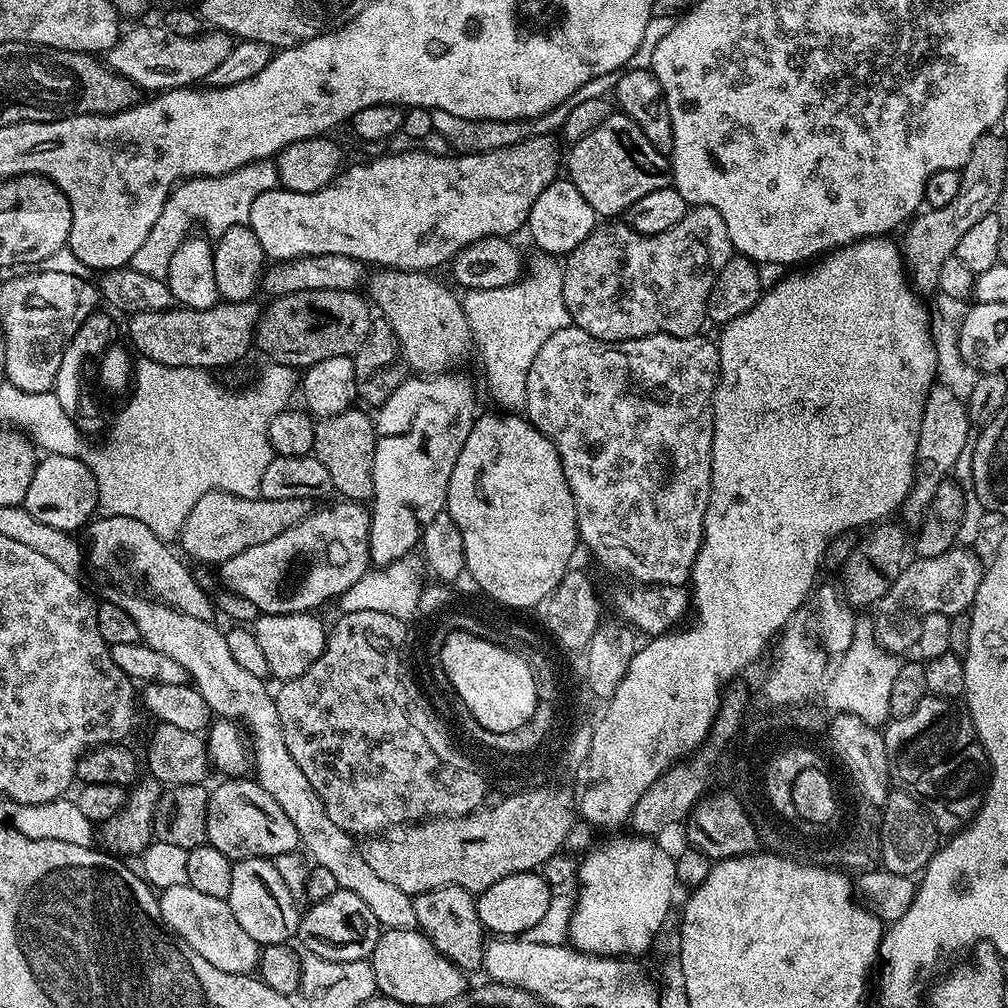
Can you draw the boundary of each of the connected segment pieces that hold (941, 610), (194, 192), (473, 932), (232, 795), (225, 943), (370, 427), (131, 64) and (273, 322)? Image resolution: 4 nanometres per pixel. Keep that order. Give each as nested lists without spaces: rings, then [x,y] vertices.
[[[957,546],[946,554],[916,558],[905,563],[904,569],[894,578],[894,586],[878,601],[880,617],[875,617],[875,634],[877,642],[891,654],[899,654],[911,649],[916,642],[918,618],[926,614],[942,614],[956,618],[959,612],[967,613],[978,594],[984,568],[974,554]]]
[[[272,162],[248,164],[226,176],[197,176],[177,184],[162,206],[162,214],[158,214],[158,222],[154,222],[146,242],[138,246],[138,254],[134,254],[130,267],[142,274],[167,277],[174,252],[189,235],[188,223],[191,220],[201,220],[212,234],[225,232],[235,224],[247,224],[254,198],[277,187],[277,184],[276,165]]]
[[[442,886],[429,892],[419,892],[412,897],[414,914],[419,931],[423,932],[437,950],[453,960],[465,973],[471,974],[484,962],[486,929],[480,922],[476,909],[477,897],[462,886]]]
[[[228,778],[225,781],[225,784],[218,785],[216,790],[214,788],[214,795],[208,804],[209,845],[228,856],[232,862],[239,862],[245,858],[275,858],[287,852],[295,852],[301,847],[298,830],[294,830],[294,822],[286,818],[286,810],[282,810],[282,806],[278,806],[278,802],[274,802],[274,798],[270,798],[270,794],[266,794],[266,790],[257,784],[255,779]]]
[[[187,883],[163,889],[160,901],[167,927],[198,951],[208,964],[236,975],[249,975],[255,971],[259,965],[260,946],[238,925],[227,899],[208,896]]]
[[[356,406],[336,416],[316,420],[314,455],[326,466],[332,488],[340,491],[345,501],[368,502],[372,499],[372,455],[376,449],[376,425],[371,415],[359,412]]]
[[[138,26],[128,29],[118,43],[106,54],[106,62],[135,86],[149,92],[191,87],[210,75],[226,61],[231,52],[233,37],[217,28],[203,31],[199,36],[176,35],[162,26]]]
[[[306,290],[269,299],[268,309],[258,316],[258,348],[260,344],[269,361],[297,370],[311,369],[311,364],[335,356],[355,357],[374,323],[373,309],[370,304],[368,309],[360,294],[356,290]]]

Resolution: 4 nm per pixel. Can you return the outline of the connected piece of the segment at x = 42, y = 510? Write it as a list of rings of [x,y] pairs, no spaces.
[[[45,455],[37,463],[34,478],[30,480],[30,490],[26,490],[22,506],[34,518],[38,518],[38,522],[63,532],[75,533],[76,528],[82,527],[84,523],[85,527],[93,519],[98,508],[94,474],[77,456]]]

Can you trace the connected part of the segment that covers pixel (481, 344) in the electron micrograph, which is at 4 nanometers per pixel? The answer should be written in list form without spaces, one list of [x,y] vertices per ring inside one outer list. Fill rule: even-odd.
[[[536,254],[526,274],[505,288],[486,290],[463,297],[464,313],[475,347],[488,374],[488,388],[504,410],[520,410],[526,402],[526,374],[546,338],[563,333],[570,317],[564,304],[564,269],[557,257]]]

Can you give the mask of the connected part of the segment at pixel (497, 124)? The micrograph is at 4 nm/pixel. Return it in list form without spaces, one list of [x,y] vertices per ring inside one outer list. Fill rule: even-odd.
[[[599,76],[598,78],[591,79],[586,82],[584,86],[580,86],[574,94],[557,106],[552,107],[549,111],[543,112],[541,115],[533,116],[530,119],[516,119],[516,120],[470,120],[462,119],[458,116],[458,132],[443,132],[440,138],[448,144],[452,144],[457,151],[471,154],[474,152],[490,152],[498,148],[506,148],[510,145],[520,144],[524,140],[528,140],[534,136],[553,135],[560,129],[563,129],[564,121],[567,120],[570,112],[587,100],[598,99],[605,97],[614,86],[612,76]],[[556,131],[556,132],[555,132]]]

